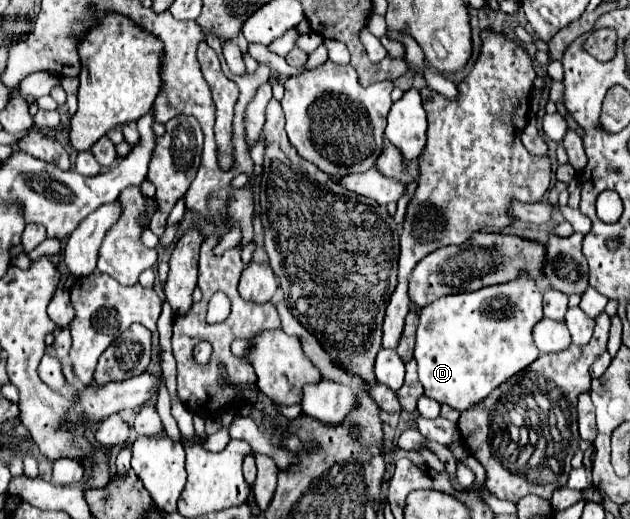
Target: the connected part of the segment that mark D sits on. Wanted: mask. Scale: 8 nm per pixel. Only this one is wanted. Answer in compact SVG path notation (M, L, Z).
M524 275L512 283L492 285L472 293L438 297L436 301L420 309L420 323L416 333L414 359L418 361L418 375L424 393L440 405L450 405L460 413L476 407L478 401L484 401L506 379L520 373L538 359L538 349L532 341L532 329L540 319L542 293L536 289L536 283Z

